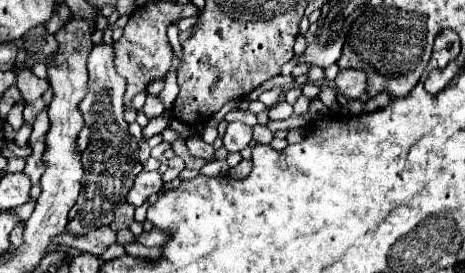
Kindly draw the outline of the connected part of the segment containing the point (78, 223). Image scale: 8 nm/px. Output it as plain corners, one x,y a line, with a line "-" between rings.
95,45
87,59
89,83
87,95
79,103
79,111
85,119
85,125
91,129
91,141
81,157
83,177
81,177
81,193
77,199
77,215
65,227
67,233
87,235
93,229
105,227
113,221
113,211
125,203
127,193
133,187
137,173
143,169
139,163
139,143
127,131
127,121
123,119
125,105
123,95
127,89
125,79
121,79
113,67
113,47
111,45

